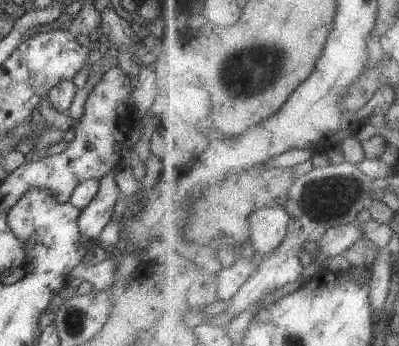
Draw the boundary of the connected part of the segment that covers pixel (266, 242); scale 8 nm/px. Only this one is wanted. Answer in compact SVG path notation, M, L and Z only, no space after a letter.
M266 207L257 210L251 218L253 240L258 257L274 253L288 236L293 216L287 207Z

